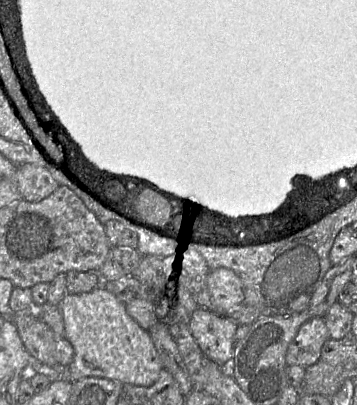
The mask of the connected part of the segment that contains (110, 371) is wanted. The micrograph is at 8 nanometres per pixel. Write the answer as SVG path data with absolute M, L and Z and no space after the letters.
M102 279L101 285L91 292L77 295L67 293L59 308L64 320L65 336L74 348L73 361L67 368L67 376L71 381L85 377L101 377L118 381L123 385L148 387L158 380L164 367L150 332L143 329L127 313L125 303L103 287Z

